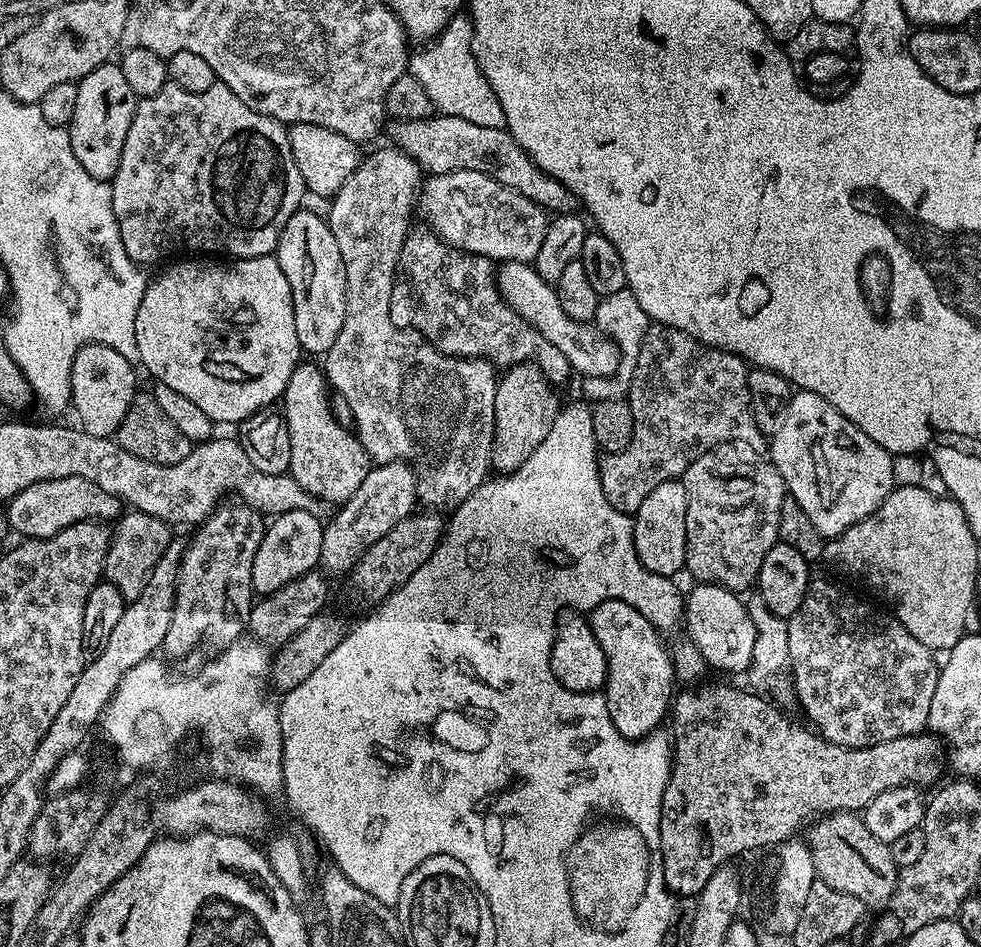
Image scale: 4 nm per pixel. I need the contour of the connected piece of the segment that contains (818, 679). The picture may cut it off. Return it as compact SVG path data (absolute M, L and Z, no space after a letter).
M809 583L808 597L798 606L798 610L793 616L787 617L788 633L790 634L790 676L796 683L796 700L804 707L804 712L813 720L815 731L831 744L837 744L843 748L865 748L874 746L878 742L890 742L894 738L903 736L919 736L928 728L928 715L930 714L930 701L934 699L934 686L938 686L938 660L935 660L933 649L922 646L906 626L902 626L896 621L895 616L880 612L875 612L868 604L863 604L860 600L855 600L852 596L847 596L844 592L839 592L832 584Z

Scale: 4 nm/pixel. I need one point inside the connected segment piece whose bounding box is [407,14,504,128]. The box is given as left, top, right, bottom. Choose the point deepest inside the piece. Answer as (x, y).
(449, 73)

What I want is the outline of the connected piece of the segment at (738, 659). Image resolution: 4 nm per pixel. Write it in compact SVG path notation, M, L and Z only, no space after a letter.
M717 584L695 585L696 589L692 593L687 593L684 601L683 623L688 623L687 639L691 640L696 649L702 654L705 665L709 669L717 668L720 672L740 672L747 673L752 667L754 658L754 622L750 622L748 605L737 593L732 592L729 588L723 588Z

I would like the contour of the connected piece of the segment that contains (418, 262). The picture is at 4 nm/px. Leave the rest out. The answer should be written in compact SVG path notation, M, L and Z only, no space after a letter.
M420 226L420 229L409 231L408 237L404 239L404 249L401 250L400 256L396 259L396 277L394 278L394 286L390 294L390 302L388 303L390 310L390 322L394 322L394 326L399 328L409 328L418 334L422 334L429 342L435 346L439 352L444 352L447 356L466 356L477 360L486 360L489 364L500 370L513 368L516 364L527 364L529 362L536 365L548 380L551 380L553 385L561 386L568 380L568 376L573 375L570 362L566 358L566 354L562 354L562 350L554 347L554 342L546 342L546 338L542 338L542 334L534 326L530 326L530 322L526 322L526 318L522 318L514 309L509 306L502 298L500 291L496 289L496 268L493 261L487 260L484 256L476 256L473 252L464 252L460 248L452 248L441 240L435 232L427 227Z

